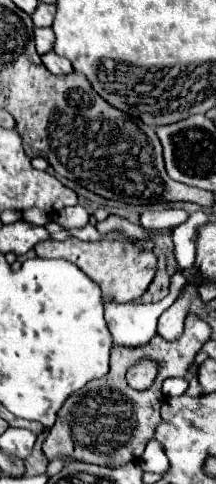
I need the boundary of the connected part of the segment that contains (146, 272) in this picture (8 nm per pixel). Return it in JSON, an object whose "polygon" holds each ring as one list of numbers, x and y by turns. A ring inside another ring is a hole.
{"polygon":[[66,239,66,241,40,241,34,247,38,257,56,257,56,259,68,259,76,263,94,283,100,285,102,289,102,299,112,301,112,303,130,303,148,289,154,273,156,273,156,255,152,251,138,249,132,243,124,241,110,241,110,239,100,239,100,241,80,241,80,239]]}

